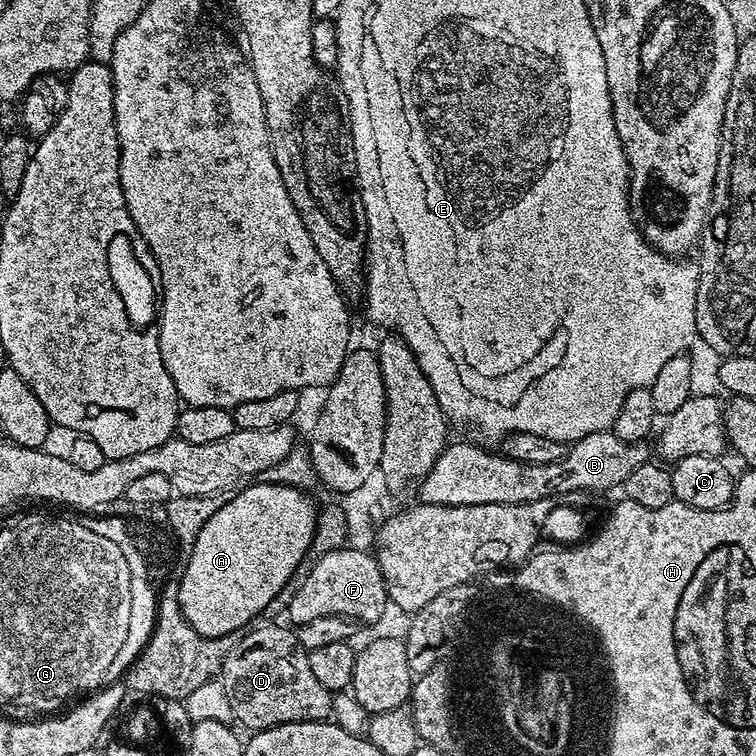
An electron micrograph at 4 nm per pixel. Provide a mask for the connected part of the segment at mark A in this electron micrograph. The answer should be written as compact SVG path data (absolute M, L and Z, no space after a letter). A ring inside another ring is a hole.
M249 483L229 495L225 505L215 511L210 522L206 522L198 531L189 565L182 574L178 602L186 622L194 626L199 636L218 639L247 629L253 623L251 620L263 614L266 606L270 605L270 598L274 598L274 594L278 594L282 586L290 582L291 576L298 570L298 564L311 548L318 517L315 509L312 510L311 498L288 484L260 483Z

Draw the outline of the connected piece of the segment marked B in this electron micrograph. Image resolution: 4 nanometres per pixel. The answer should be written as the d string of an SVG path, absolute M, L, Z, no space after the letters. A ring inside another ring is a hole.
M611 430L586 434L586 438L575 441L569 447L568 455L558 458L558 462L545 464L527 464L512 460L499 451L487 452L476 444L449 443L444 453L434 462L434 466L419 481L421 504L441 504L442 506L486 506L487 504L521 504L538 502L538 498L561 498L571 492L608 492L611 488L619 489L630 478L630 473L638 466L649 463L650 448L647 443L631 444L622 442Z

